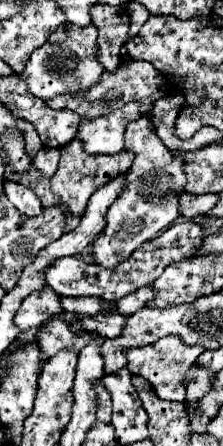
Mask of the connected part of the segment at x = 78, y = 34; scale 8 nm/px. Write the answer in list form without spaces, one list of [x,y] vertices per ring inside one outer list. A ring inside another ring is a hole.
[[[61,24],[43,46],[39,46],[39,50],[57,50],[57,52],[43,52],[43,54],[51,54],[45,58],[31,58],[27,60],[25,70],[19,74],[19,78],[23,82],[27,82],[29,90],[43,100],[51,100],[57,96],[79,96],[79,94],[87,94],[87,90],[95,84],[99,84],[101,74],[103,74],[103,66],[99,64],[97,56],[95,56],[95,38],[97,38],[97,30],[93,24],[81,28],[81,26],[71,26],[71,24]]]

